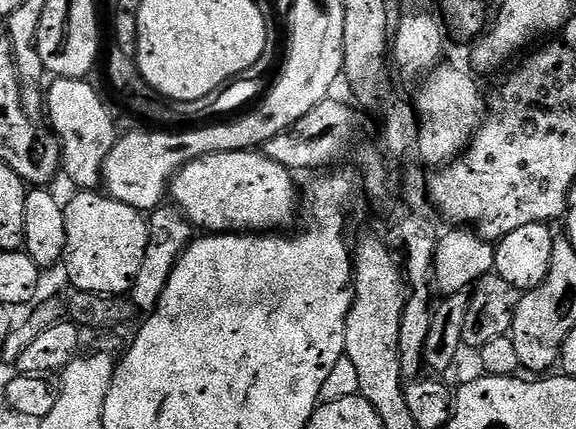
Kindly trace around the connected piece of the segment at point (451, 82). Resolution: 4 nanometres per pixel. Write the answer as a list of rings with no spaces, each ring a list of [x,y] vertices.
[[[437,67],[427,77],[428,92],[414,97],[420,127],[420,160],[428,166],[447,166],[463,156],[486,111],[486,96],[476,85],[477,77],[468,70],[444,67]]]

